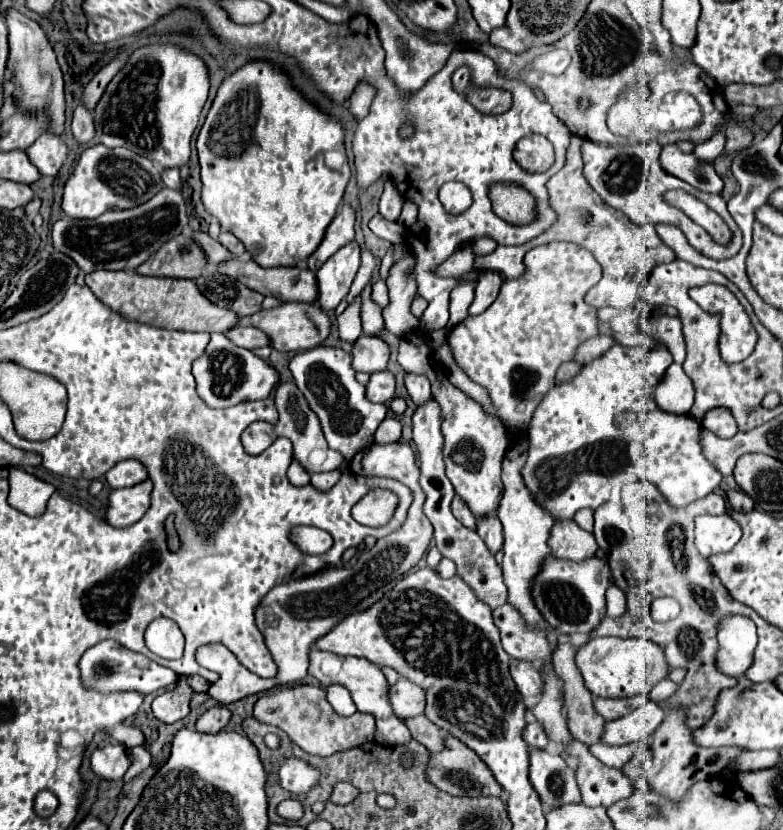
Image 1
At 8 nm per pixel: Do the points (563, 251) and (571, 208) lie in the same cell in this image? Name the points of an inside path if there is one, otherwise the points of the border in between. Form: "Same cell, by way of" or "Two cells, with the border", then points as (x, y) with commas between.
Two cells, with the border (524, 257), (536, 246), (555, 241), (564, 241), (577, 244), (583, 247), (583, 249), (589, 250), (600, 266)

